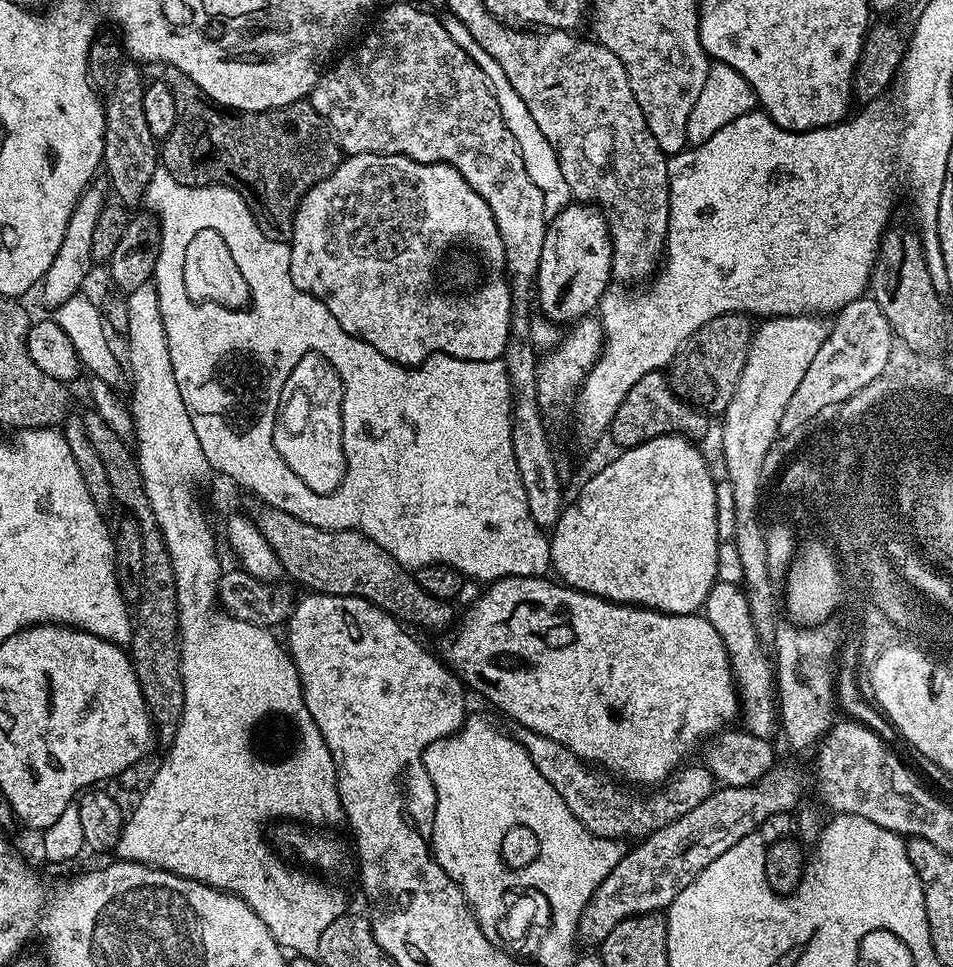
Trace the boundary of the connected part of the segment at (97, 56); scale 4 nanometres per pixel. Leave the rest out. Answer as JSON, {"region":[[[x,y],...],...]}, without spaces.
{"region":[[[97,38],[88,47],[90,79],[102,93],[104,101],[104,158],[103,171],[116,191],[115,199],[129,210],[141,207],[150,178],[158,167],[158,141],[146,126],[142,98],[145,81],[140,81],[137,65],[126,55],[121,41]]]}

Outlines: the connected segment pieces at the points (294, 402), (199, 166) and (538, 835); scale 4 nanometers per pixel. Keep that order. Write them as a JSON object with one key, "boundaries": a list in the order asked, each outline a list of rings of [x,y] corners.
{"boundaries":[[[[308,352],[301,360],[295,361],[287,369],[288,377],[280,388],[280,405],[274,408],[274,423],[272,426],[272,441],[278,454],[306,482],[310,490],[319,496],[328,496],[334,492],[344,477],[344,451],[342,450],[342,382],[338,374],[316,352]]],[[[163,69],[162,79],[174,94],[177,121],[162,141],[162,166],[179,184],[201,188],[221,184],[232,188],[254,214],[262,234],[288,244],[292,217],[302,198],[340,164],[340,145],[328,124],[307,99],[281,108],[243,112],[215,104],[182,70]]],[[[469,715],[460,731],[431,744],[424,751],[424,765],[436,791],[436,813],[430,841],[432,855],[436,857],[438,866],[442,866],[444,873],[460,887],[469,904],[476,903],[476,900],[496,901],[499,891],[508,883],[500,847],[511,833],[508,831],[515,824],[521,824],[522,827],[529,828],[532,831],[529,833],[541,843],[541,858],[535,866],[517,869],[512,878],[534,886],[537,890],[548,888],[549,897],[558,898],[558,908],[553,904],[554,926],[550,930],[550,942],[554,942],[555,937],[560,944],[571,945],[578,936],[578,917],[600,880],[606,878],[606,874],[610,874],[610,870],[614,870],[617,862],[624,857],[625,845],[621,841],[607,840],[586,830],[586,826],[582,826],[582,822],[578,822],[578,818],[570,814],[558,790],[554,790],[554,786],[550,786],[550,782],[546,782],[546,778],[538,774],[538,766],[530,762],[530,754],[526,754],[523,746],[509,733],[507,736],[506,733],[499,732],[484,716]]]]}

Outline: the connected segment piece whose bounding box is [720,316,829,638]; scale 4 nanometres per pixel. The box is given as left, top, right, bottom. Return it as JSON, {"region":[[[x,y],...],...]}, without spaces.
{"region":[[[773,316],[771,318],[765,319],[763,321],[764,324],[755,329],[754,335],[752,337],[752,349],[749,350],[748,352],[748,357],[746,358],[746,366],[742,370],[742,378],[738,378],[738,386],[734,390],[734,398],[730,398],[730,402],[728,403],[728,408],[725,410],[722,414],[722,420],[724,420],[724,429],[721,430],[720,432],[720,452],[722,455],[724,455],[724,472],[723,475],[726,477],[727,480],[729,480],[732,485],[734,486],[734,534],[736,535],[735,539],[735,544],[738,548],[738,553],[739,553],[739,560],[742,562],[742,574],[744,575],[744,579],[742,581],[742,587],[748,597],[748,605],[750,606],[750,610],[752,611],[752,617],[754,618],[754,626],[756,627],[756,633],[758,633],[762,638],[768,638],[773,635],[774,632],[774,621],[777,619],[776,616],[776,594],[772,590],[774,588],[774,581],[769,576],[769,570],[768,567],[766,566],[766,532],[765,529],[762,527],[760,529],[760,482],[762,486],[762,481],[765,479],[766,476],[766,465],[769,463],[769,452],[771,450],[771,443],[776,440],[778,437],[778,433],[780,432],[780,419],[782,418],[782,414],[786,410],[786,402],[790,402],[790,398],[794,395],[794,390],[798,390],[798,382],[802,382],[802,374],[806,374],[806,369],[810,367],[810,362],[814,362],[814,354],[818,354],[818,346],[822,346],[822,342],[826,342],[826,338],[828,337],[828,329],[829,325],[827,323],[823,324],[823,319],[821,319],[820,316]]]}

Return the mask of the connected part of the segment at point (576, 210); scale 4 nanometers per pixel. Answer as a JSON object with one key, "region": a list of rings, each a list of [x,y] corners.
{"region":[[[588,202],[568,203],[558,215],[548,220],[548,228],[544,231],[542,260],[538,262],[534,281],[534,300],[535,303],[540,303],[539,314],[550,318],[553,325],[568,326],[583,316],[595,313],[596,302],[599,298],[601,301],[602,294],[609,291],[611,272],[612,235],[608,232],[608,221],[602,215],[601,209]]]}

